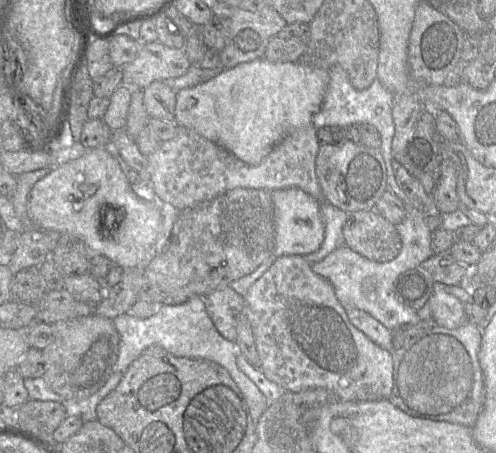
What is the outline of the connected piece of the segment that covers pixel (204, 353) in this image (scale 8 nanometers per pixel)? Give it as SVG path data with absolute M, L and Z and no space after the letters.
M193 297L185 303L177 305L163 305L147 319L124 313L116 317L113 322L120 338L119 354L114 372L125 373L131 363L145 349L150 346L160 346L176 357L205 359L226 369L245 398L255 424L271 404L254 382L238 368L237 357L240 354L236 342L227 340L219 333L206 310L204 297Z

